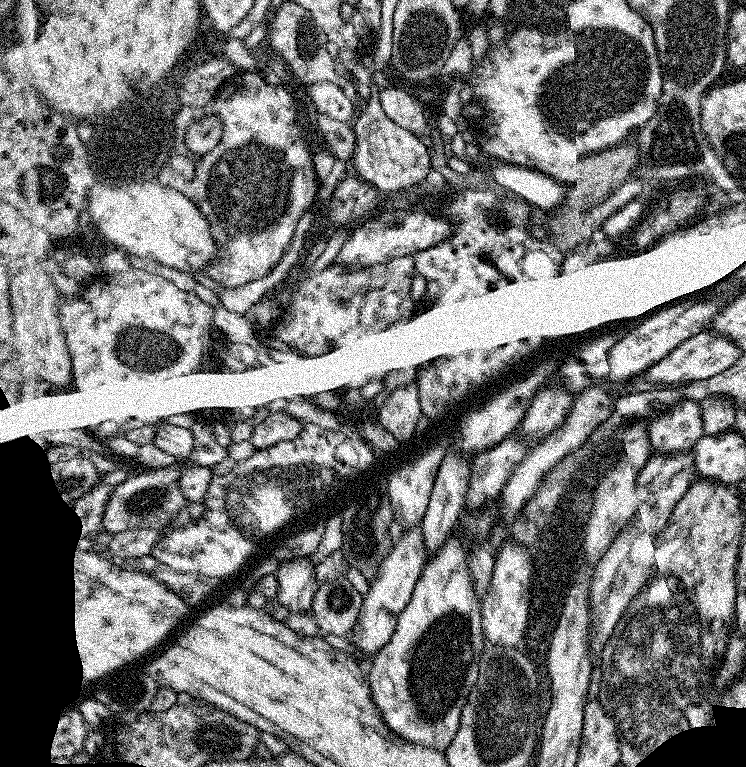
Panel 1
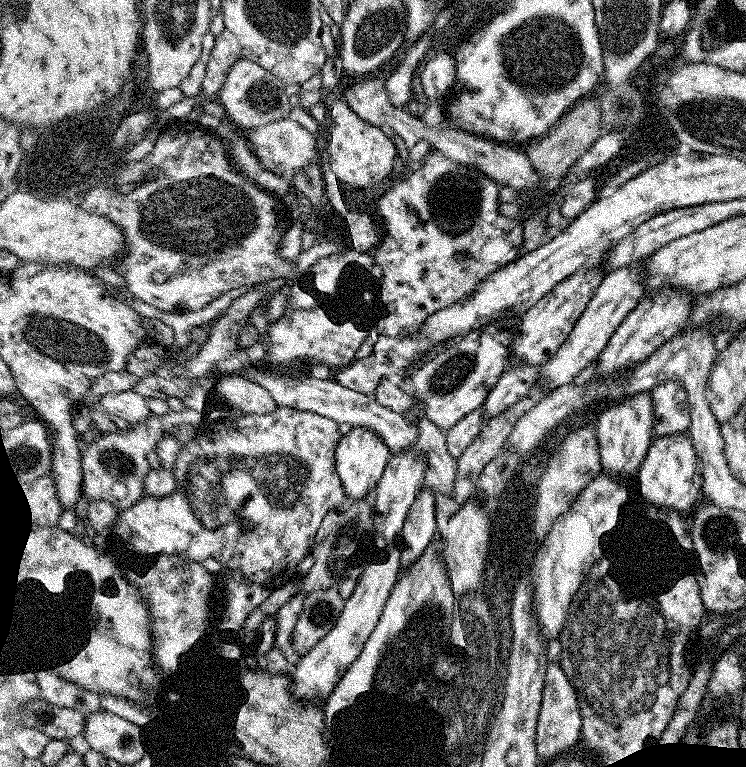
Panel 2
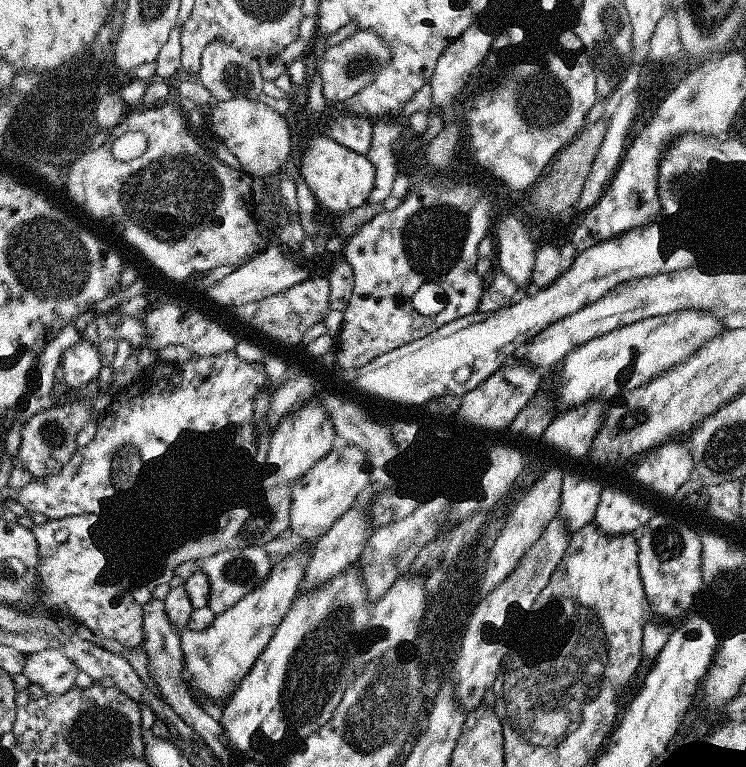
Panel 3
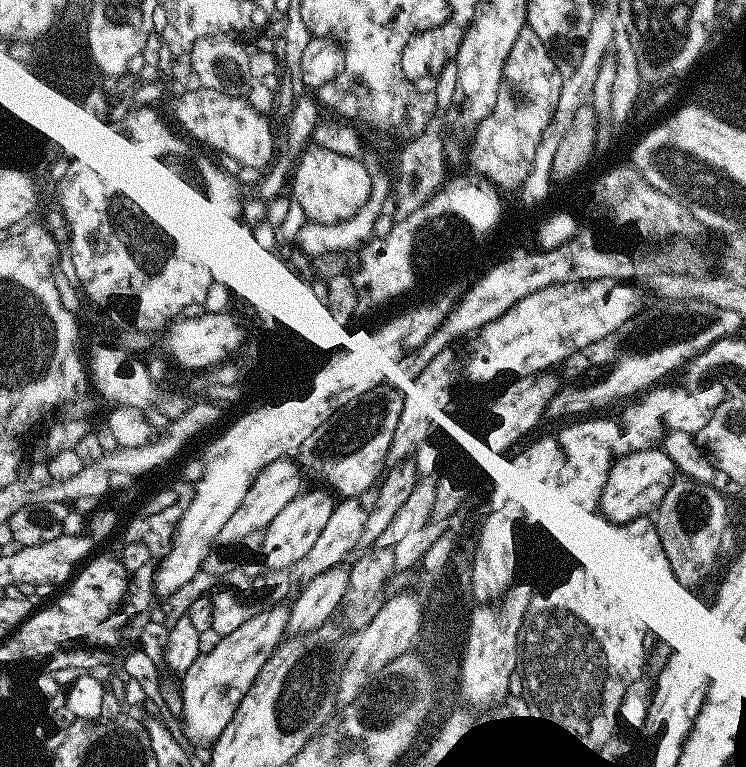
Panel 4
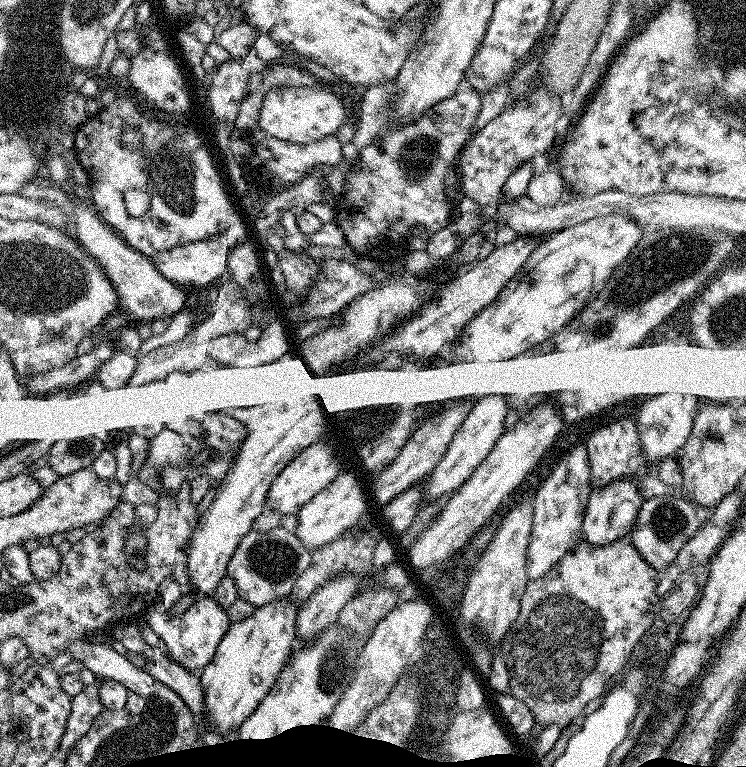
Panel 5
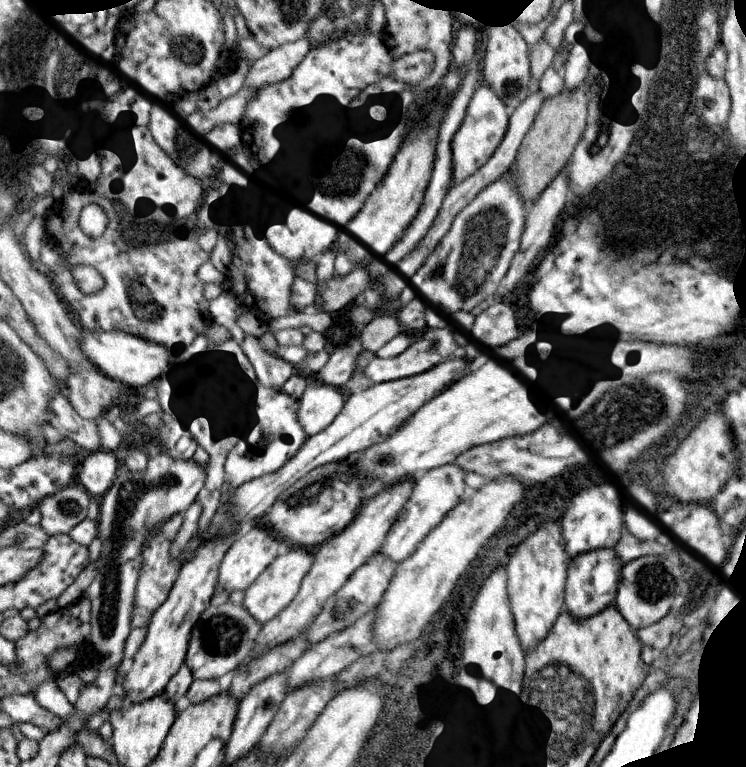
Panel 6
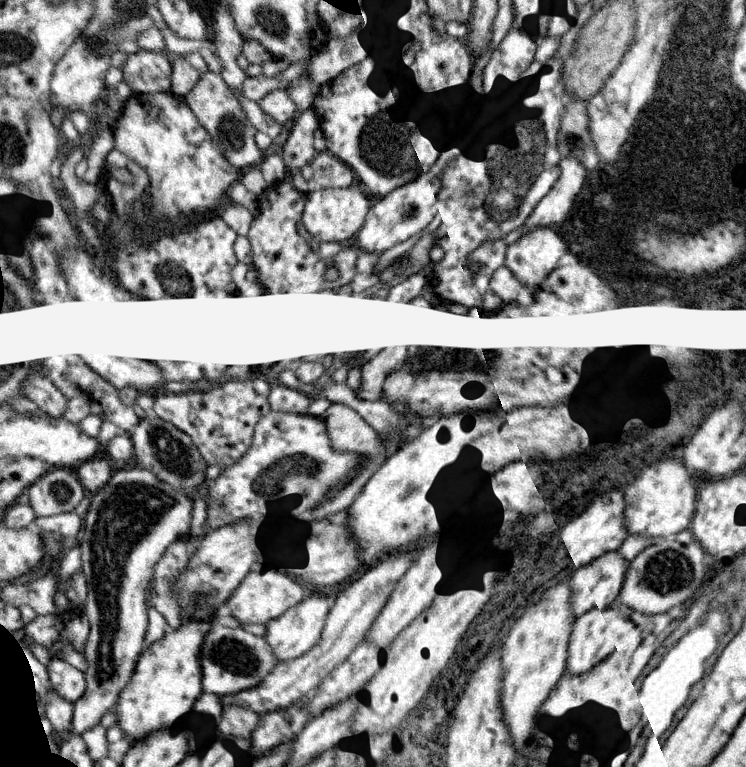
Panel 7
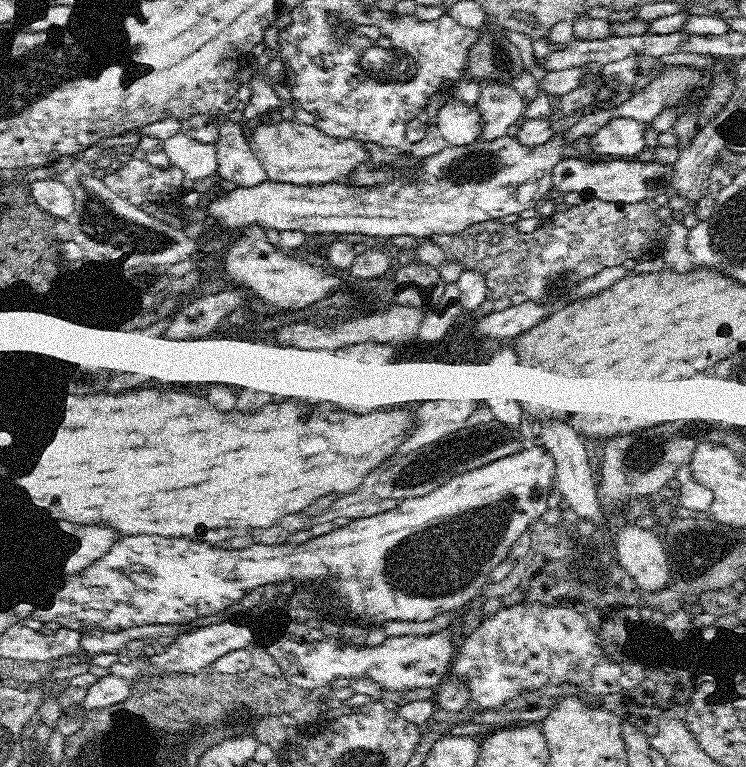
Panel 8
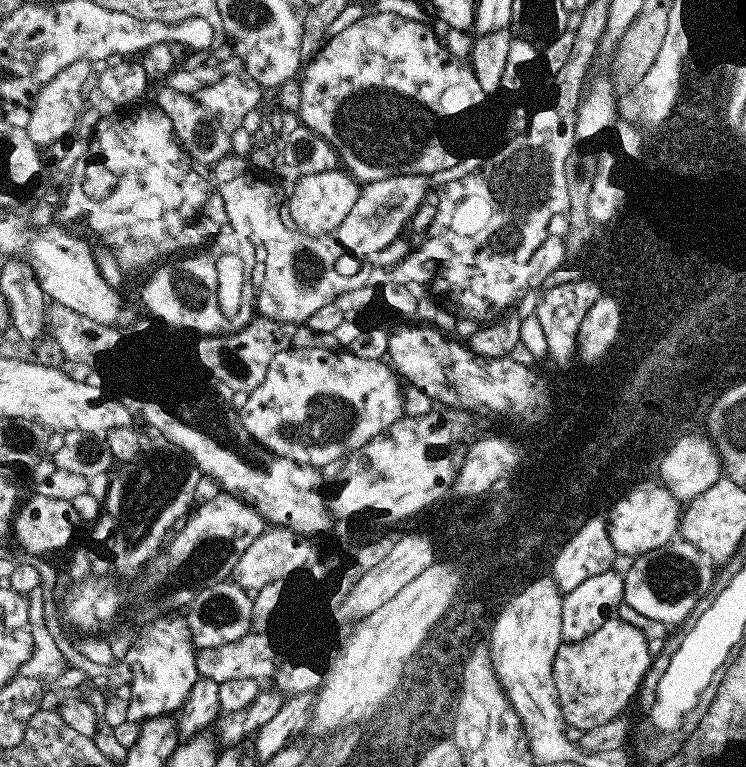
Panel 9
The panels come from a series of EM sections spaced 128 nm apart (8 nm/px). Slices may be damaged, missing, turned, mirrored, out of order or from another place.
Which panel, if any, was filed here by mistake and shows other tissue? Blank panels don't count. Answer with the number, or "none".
8

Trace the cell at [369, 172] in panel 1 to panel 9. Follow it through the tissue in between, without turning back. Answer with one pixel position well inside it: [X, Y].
[320, 203]

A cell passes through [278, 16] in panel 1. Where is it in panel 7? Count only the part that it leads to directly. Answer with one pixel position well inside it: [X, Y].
[216, 105]

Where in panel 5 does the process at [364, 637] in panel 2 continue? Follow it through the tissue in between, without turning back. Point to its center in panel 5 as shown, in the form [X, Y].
[256, 650]

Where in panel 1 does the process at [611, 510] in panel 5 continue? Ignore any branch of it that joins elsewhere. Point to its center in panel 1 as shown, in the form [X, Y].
[723, 457]

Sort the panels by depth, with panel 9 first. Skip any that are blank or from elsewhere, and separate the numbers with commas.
9, 7, 6, 5, 4, 3, 2, 1

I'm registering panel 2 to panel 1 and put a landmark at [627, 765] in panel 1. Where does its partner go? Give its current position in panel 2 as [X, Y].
[597, 725]

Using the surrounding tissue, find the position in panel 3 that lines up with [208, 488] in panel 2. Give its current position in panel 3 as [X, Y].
[126, 446]

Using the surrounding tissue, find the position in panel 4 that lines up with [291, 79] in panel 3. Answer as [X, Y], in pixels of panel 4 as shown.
[277, 62]

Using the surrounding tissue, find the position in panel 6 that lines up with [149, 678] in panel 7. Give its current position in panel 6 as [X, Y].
[133, 672]

